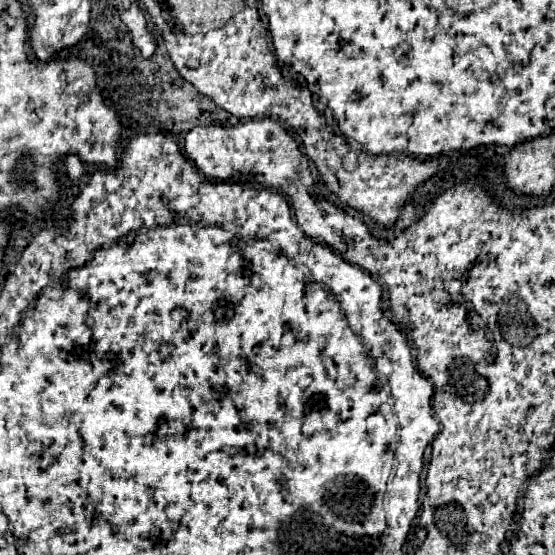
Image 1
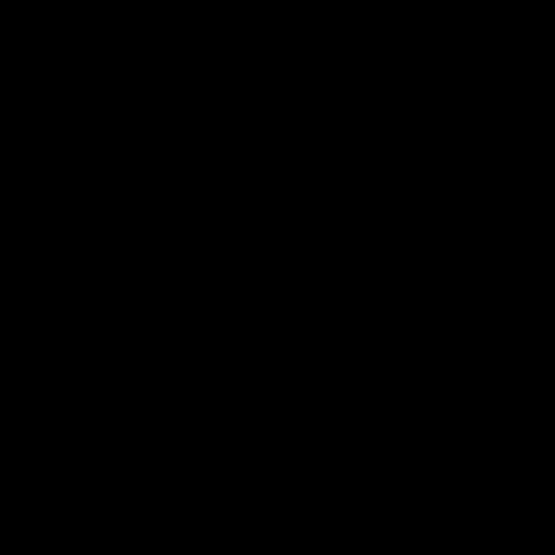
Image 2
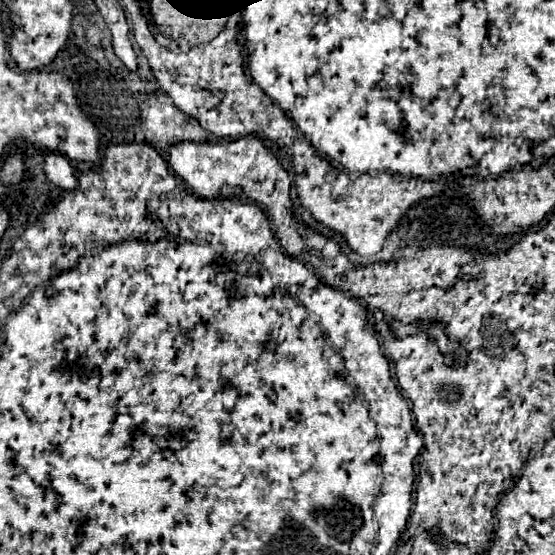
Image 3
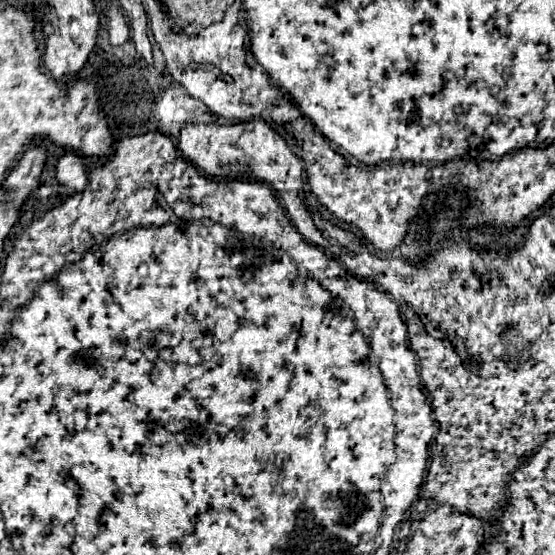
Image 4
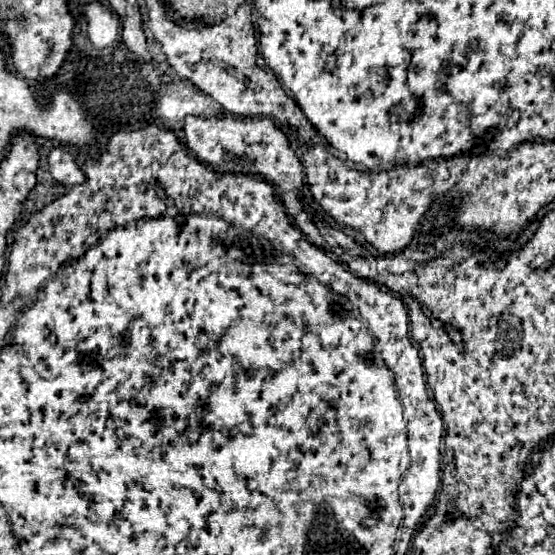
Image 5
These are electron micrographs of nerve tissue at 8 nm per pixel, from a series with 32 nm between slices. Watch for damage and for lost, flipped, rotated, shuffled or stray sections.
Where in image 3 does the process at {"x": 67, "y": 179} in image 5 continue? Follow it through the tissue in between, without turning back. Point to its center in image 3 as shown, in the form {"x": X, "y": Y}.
{"x": 56, "y": 166}

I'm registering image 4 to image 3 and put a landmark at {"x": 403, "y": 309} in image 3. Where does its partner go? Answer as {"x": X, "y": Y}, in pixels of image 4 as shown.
{"x": 426, "y": 305}

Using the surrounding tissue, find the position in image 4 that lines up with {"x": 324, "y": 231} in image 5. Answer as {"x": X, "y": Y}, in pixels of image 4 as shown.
{"x": 323, "y": 231}

